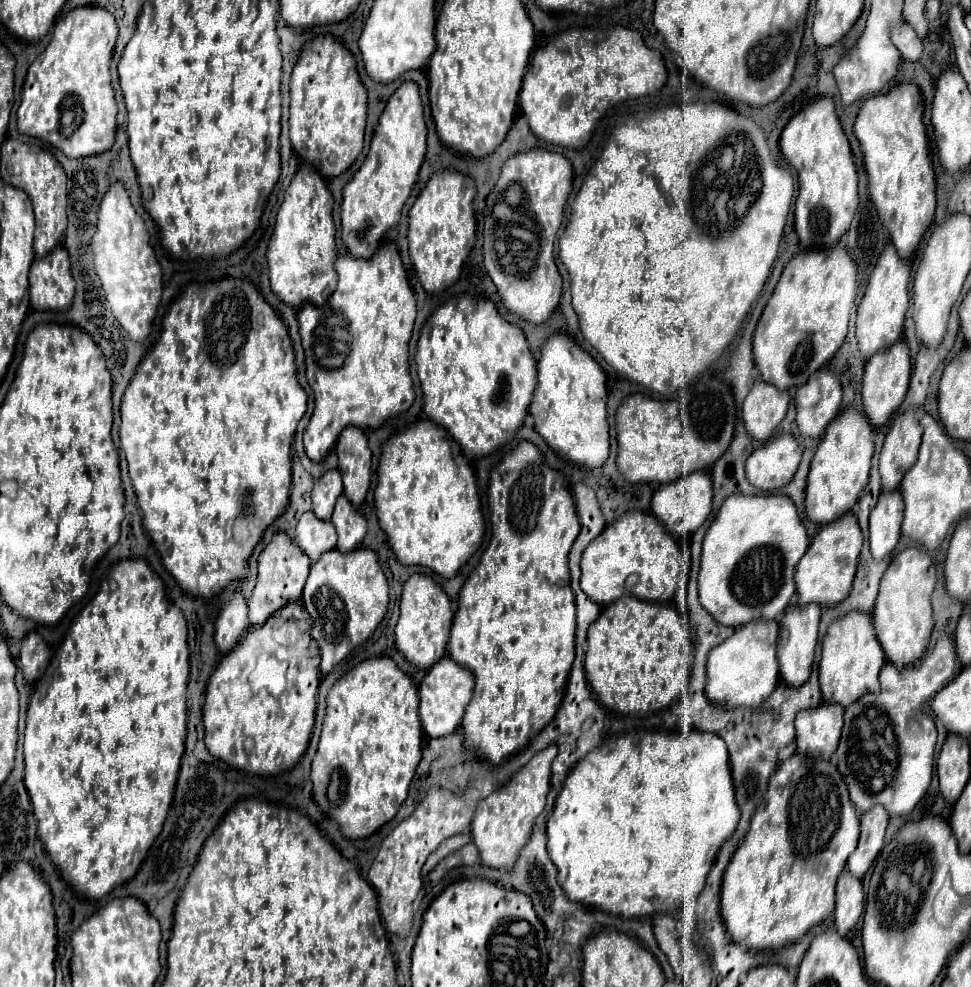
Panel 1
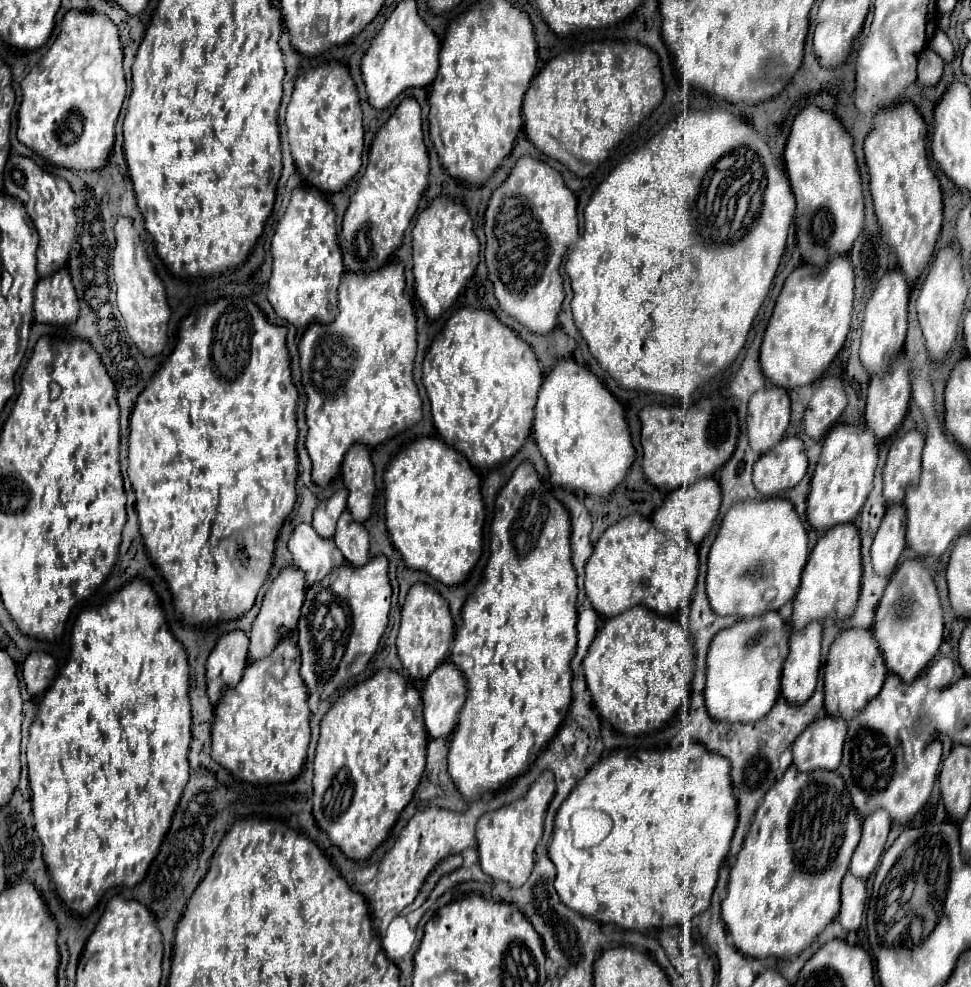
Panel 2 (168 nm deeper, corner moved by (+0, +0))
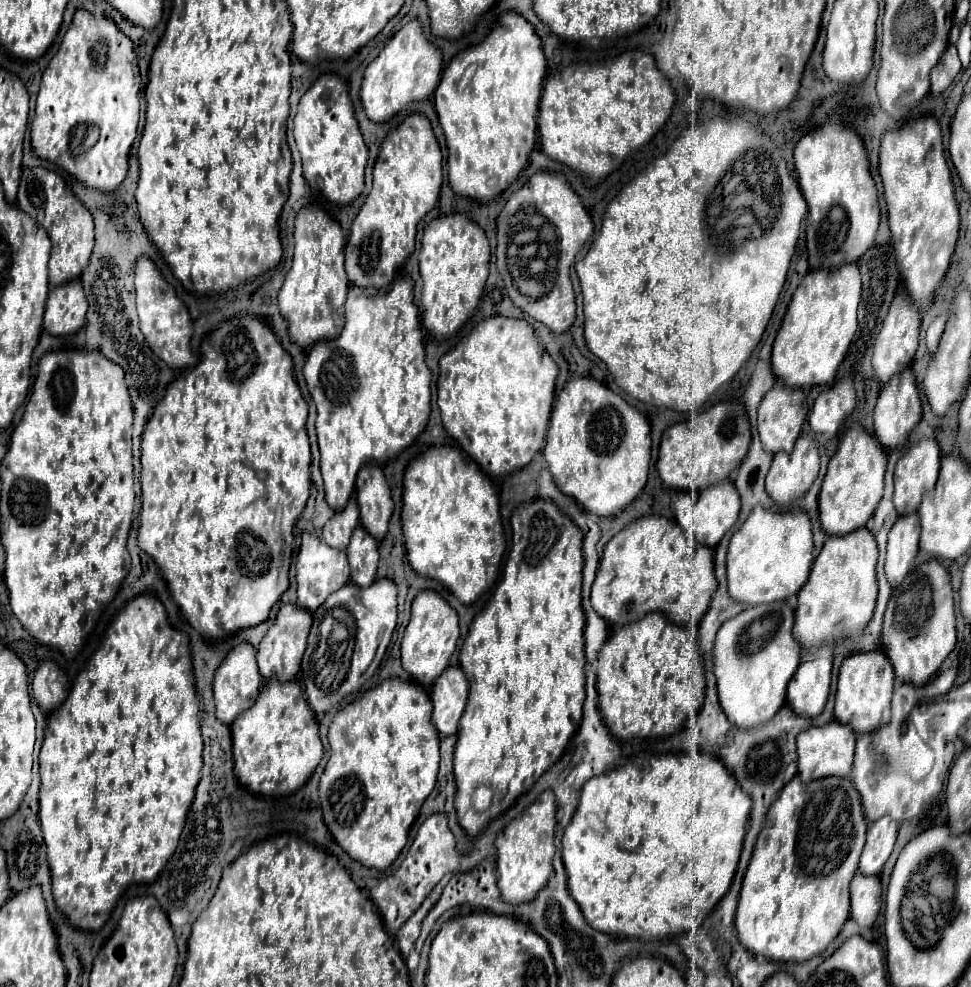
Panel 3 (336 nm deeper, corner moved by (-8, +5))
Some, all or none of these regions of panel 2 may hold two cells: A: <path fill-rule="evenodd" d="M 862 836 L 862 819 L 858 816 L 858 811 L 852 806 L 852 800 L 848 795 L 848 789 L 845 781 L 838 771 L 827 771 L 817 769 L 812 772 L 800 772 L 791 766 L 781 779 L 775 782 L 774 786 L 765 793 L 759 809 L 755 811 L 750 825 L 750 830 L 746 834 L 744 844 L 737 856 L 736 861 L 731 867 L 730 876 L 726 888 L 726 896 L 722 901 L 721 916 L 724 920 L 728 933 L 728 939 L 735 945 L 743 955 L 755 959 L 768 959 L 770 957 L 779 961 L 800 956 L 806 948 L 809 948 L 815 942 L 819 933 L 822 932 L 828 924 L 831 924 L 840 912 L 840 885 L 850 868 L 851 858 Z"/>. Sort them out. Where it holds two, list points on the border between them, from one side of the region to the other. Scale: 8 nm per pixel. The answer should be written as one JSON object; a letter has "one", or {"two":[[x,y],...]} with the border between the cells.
{"A":"one"}

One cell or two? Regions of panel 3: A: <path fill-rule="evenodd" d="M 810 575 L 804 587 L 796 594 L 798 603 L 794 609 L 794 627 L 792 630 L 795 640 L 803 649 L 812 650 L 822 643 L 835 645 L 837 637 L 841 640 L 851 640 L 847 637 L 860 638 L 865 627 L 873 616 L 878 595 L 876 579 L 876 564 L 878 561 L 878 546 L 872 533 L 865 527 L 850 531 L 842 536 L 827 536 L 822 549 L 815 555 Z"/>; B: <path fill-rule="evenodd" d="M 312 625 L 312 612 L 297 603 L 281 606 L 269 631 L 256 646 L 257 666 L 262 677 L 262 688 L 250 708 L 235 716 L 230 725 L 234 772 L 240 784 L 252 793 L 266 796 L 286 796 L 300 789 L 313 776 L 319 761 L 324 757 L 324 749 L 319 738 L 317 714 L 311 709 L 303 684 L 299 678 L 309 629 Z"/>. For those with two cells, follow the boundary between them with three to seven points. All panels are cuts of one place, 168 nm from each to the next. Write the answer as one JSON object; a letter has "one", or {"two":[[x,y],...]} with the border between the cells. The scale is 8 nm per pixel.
{"A":"one","B":{"two":[[298,676],[292,676],[286,680],[269,677],[263,682]]}}

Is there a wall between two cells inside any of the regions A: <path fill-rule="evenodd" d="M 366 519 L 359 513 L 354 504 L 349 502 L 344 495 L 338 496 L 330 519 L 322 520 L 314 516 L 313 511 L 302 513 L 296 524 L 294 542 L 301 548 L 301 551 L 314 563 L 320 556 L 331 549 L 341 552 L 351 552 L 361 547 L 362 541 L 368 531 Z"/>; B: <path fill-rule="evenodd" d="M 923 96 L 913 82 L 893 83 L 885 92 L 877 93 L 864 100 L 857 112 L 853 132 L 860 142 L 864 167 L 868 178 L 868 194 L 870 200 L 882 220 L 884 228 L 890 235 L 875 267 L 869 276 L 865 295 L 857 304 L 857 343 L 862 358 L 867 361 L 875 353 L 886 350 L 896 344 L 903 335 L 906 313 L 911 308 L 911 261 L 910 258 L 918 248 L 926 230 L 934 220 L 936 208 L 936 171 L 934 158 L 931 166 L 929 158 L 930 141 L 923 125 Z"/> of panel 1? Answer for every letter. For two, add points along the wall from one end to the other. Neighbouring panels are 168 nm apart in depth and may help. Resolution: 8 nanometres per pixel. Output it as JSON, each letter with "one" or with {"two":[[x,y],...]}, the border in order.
{"A":{"two":[[330,519],[336,531],[336,548]]},"B":{"two":[[890,241],[902,257],[909,259]]}}

